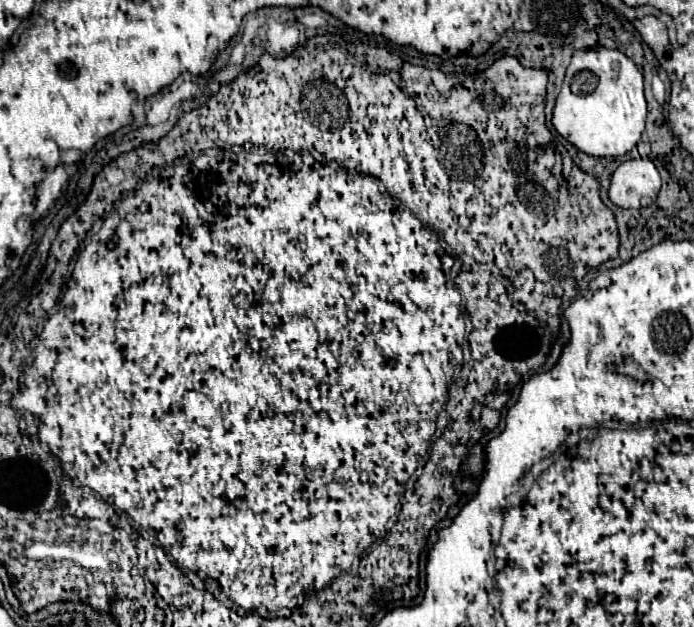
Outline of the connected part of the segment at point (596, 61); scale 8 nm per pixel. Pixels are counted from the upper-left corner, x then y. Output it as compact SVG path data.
M603 46L575 52L567 68L561 92L557 96L557 102L553 108L553 120L551 120L555 130L567 142L571 142L573 146L577 146L581 152L589 156L601 156L601 158L623 156L631 148L635 148L635 144L639 142L645 130L645 118L647 118L647 104L643 96L643 76L631 58L627 58L619 50L609 50Z

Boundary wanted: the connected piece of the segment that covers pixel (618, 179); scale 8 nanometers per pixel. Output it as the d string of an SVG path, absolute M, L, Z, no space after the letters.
M649 158L627 160L611 176L609 198L621 208L641 208L655 202L661 176Z

